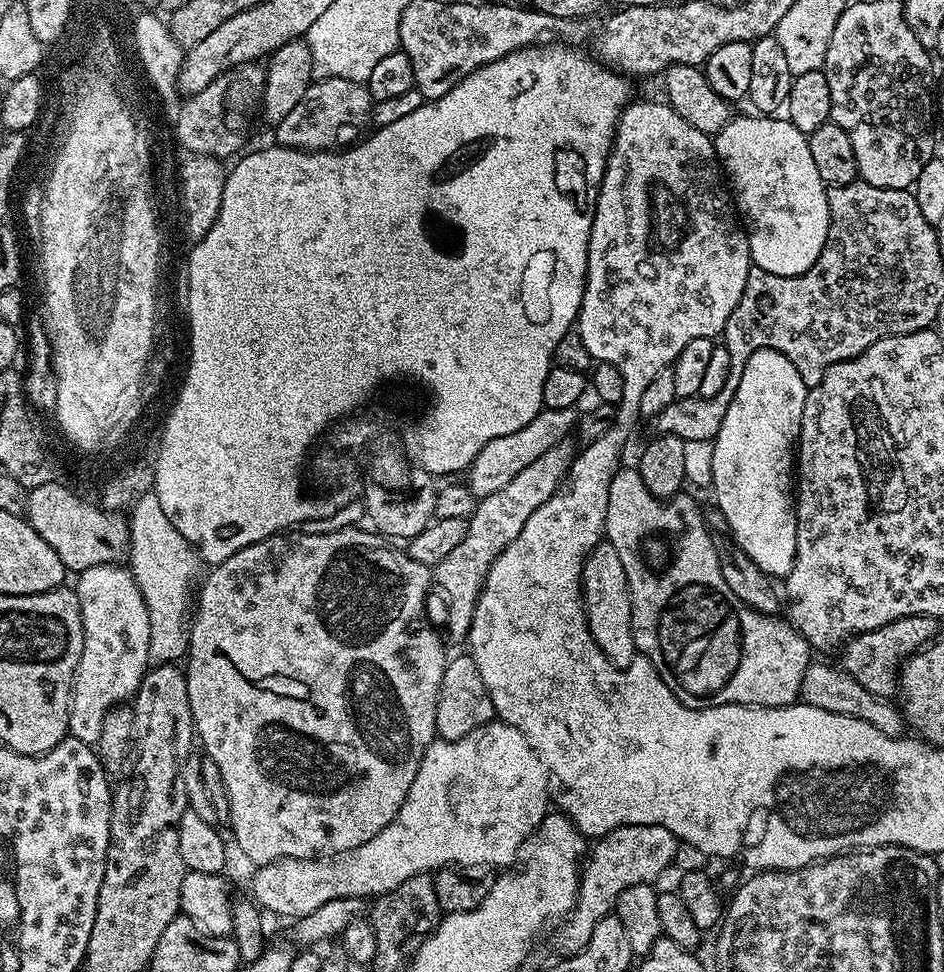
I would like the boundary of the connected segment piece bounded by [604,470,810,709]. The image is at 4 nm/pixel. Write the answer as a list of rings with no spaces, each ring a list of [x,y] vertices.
[[[636,470],[614,474],[606,502],[604,535],[607,543],[618,550],[622,570],[626,570],[632,599],[632,637],[637,653],[655,666],[662,682],[691,708],[723,704],[777,708],[797,703],[802,678],[810,663],[810,646],[787,619],[763,616],[748,608],[738,594],[726,586],[720,568],[721,553],[708,532],[712,533],[694,497],[679,494],[663,500],[650,494]]]

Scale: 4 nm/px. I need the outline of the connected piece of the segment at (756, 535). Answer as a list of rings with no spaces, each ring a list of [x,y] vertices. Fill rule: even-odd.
[[[763,348],[754,354],[750,354],[750,358],[746,362],[746,366],[742,370],[742,378],[738,382],[738,390],[734,394],[734,398],[730,402],[730,410],[726,410],[726,418],[722,418],[722,430],[718,430],[715,440],[712,441],[712,449],[714,450],[714,462],[712,463],[712,487],[711,495],[716,495],[716,504],[719,515],[723,517],[723,523],[726,528],[732,531],[731,543],[735,547],[745,552],[746,557],[754,562],[768,576],[773,578],[783,578],[790,574],[790,570],[794,566],[794,558],[796,557],[796,506],[794,503],[794,461],[798,456],[798,441],[800,438],[800,427],[802,426],[802,410],[806,406],[806,398],[808,397],[808,387],[802,382],[802,374],[798,374],[798,370],[794,370],[794,362],[790,362],[790,358],[786,358],[786,354],[782,354],[778,350],[770,350]]]

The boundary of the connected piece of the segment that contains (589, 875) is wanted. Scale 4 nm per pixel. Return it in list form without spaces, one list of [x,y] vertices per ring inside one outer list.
[[[621,824],[609,827],[605,832],[608,833],[593,848],[591,845],[583,861],[576,907],[555,929],[556,948],[564,956],[573,956],[574,953],[581,952],[586,942],[590,942],[594,926],[598,926],[603,916],[609,915],[615,909],[622,890],[630,890],[630,886],[656,882],[656,879],[671,866],[672,859],[676,856],[676,847],[678,847],[676,836],[657,824],[642,826]]]

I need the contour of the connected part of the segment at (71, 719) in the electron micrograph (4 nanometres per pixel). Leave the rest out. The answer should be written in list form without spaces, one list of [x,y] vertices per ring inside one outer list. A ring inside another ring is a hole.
[[[119,563],[90,566],[75,577],[74,591],[80,603],[80,613],[84,619],[84,649],[80,655],[80,667],[72,679],[72,695],[68,706],[68,730],[71,736],[89,746],[95,745],[102,730],[102,718],[117,702],[131,701],[140,689],[146,667],[149,665],[148,642],[150,620],[146,614],[146,602],[134,582],[127,567],[119,568]]]

